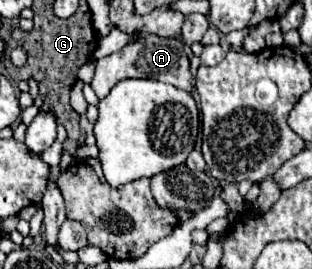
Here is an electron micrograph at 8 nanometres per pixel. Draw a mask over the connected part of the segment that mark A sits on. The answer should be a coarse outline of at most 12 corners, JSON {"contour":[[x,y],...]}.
{"contour":[[144,38],[100,58],[92,90],[102,100],[126,78],[190,90],[176,38]]}

